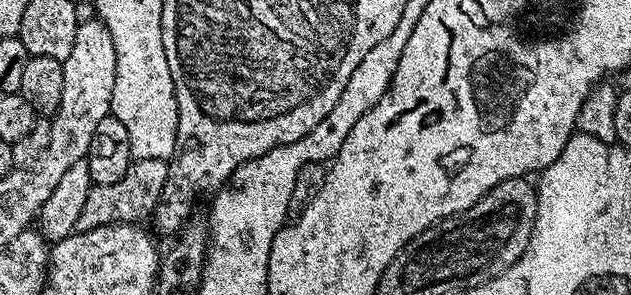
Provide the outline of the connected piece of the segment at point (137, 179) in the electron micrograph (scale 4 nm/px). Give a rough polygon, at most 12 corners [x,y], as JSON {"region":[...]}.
{"region":[[133,160],[118,183],[93,185],[76,232],[144,223],[168,161]]}

